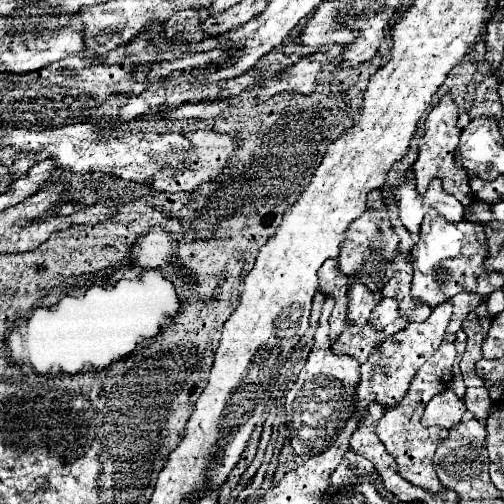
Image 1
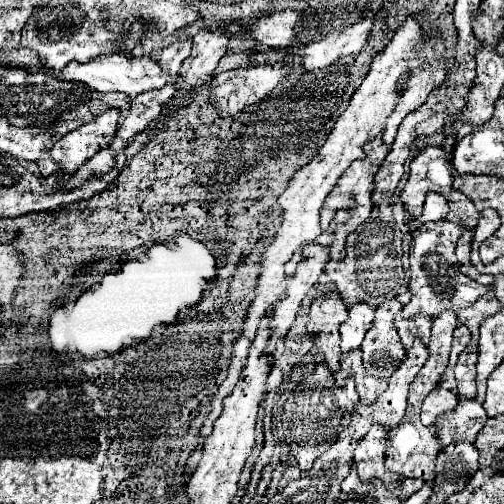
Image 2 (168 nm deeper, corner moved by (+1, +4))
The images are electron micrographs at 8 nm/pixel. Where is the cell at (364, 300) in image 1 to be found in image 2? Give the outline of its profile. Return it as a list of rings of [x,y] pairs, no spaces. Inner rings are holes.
[[[357,303],[349,309],[349,319],[341,325],[341,355],[349,353],[361,345],[365,333],[371,327],[373,313],[375,313],[375,309],[365,303]]]

